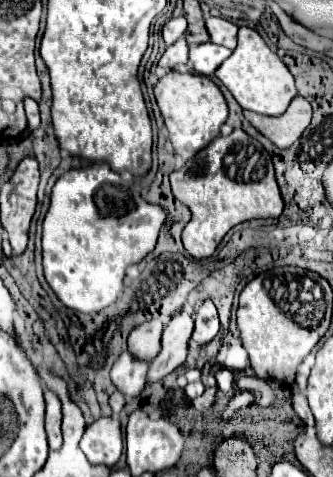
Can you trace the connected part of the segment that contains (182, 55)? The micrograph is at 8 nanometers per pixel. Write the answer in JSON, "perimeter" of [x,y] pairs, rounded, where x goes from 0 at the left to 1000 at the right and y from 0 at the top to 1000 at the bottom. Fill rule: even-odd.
{"perimeter":[[[541,80],[526,92],[502,101],[492,115],[480,122],[477,136],[523,136],[508,151],[541,151],[541,155],[592,155],[583,147],[553,147],[574,145],[568,124],[568,99],[556,80]],[[544,132],[556,132],[562,140],[544,138]]]}

